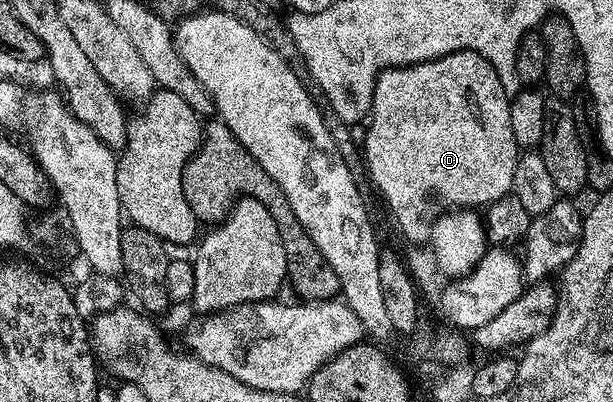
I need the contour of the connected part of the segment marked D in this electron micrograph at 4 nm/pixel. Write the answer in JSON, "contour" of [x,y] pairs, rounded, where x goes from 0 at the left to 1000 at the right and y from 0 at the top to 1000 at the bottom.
{"contour":[[[746,124],[697,154],[679,154],[672,164],[641,164],[636,174],[622,177],[610,211],[610,246],[594,316],[597,343],[589,356],[587,371],[597,381],[597,423],[604,430],[612,468],[623,480],[623,493],[630,500],[651,577],[669,602],[700,604],[708,552],[729,517],[793,517],[799,505],[816,498],[819,488],[835,475],[835,438],[842,428],[848,366],[842,358],[842,338],[835,338],[832,244],[822,209],[816,209],[816,189],[809,189],[809,169],[803,169],[803,159],[777,129]]]}

